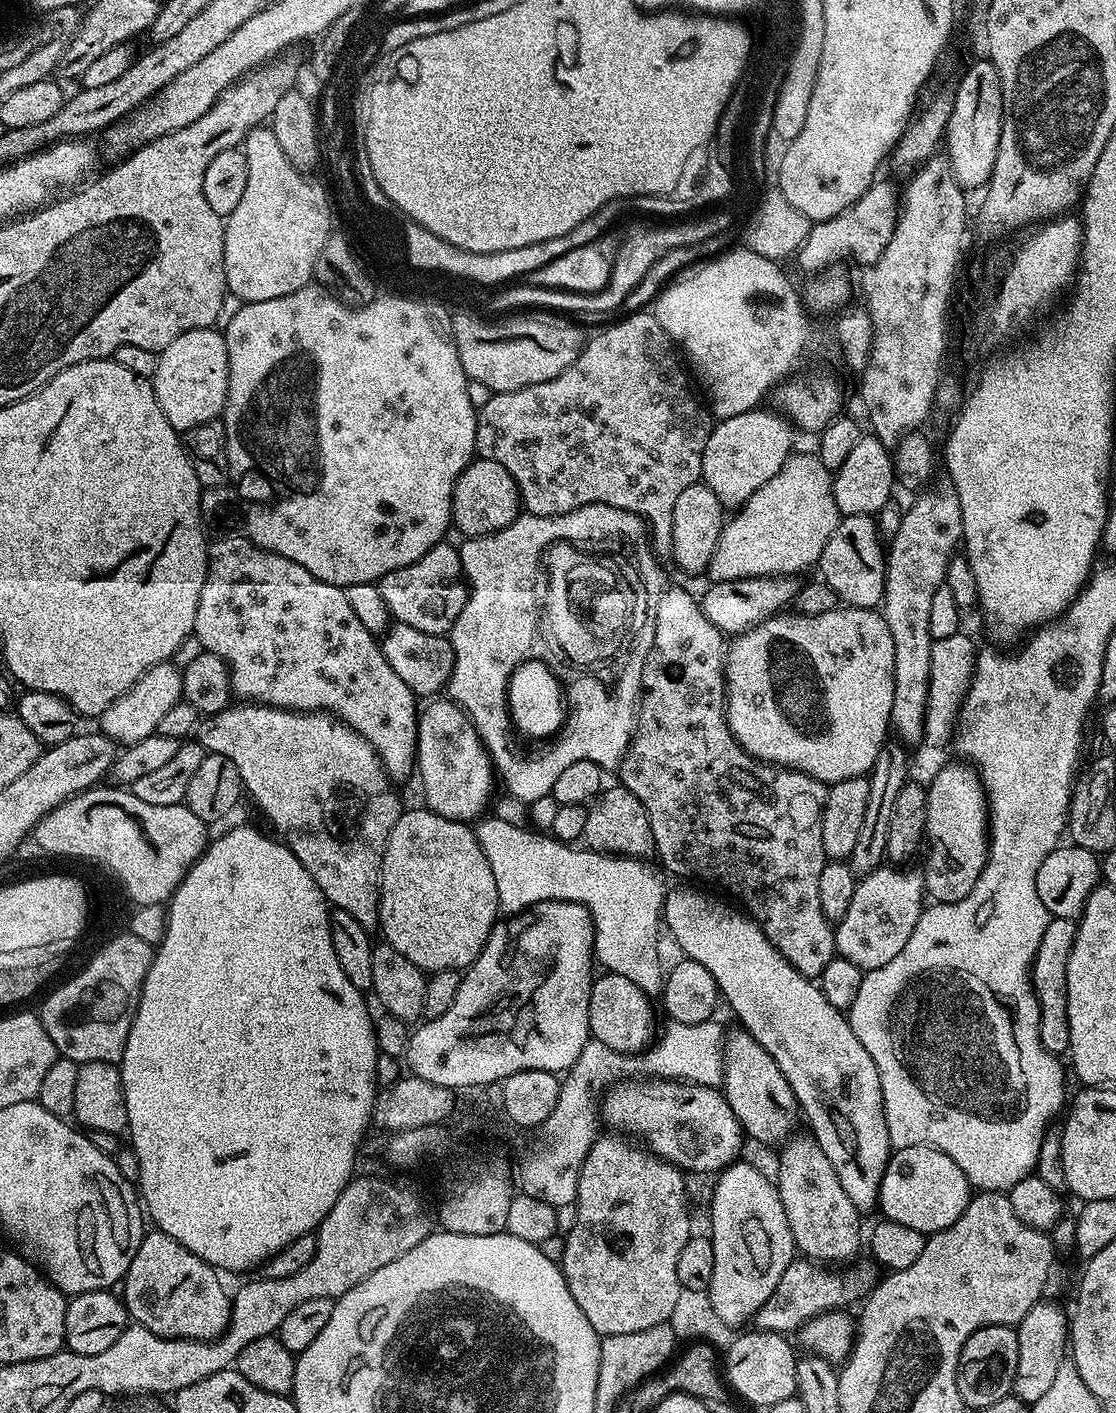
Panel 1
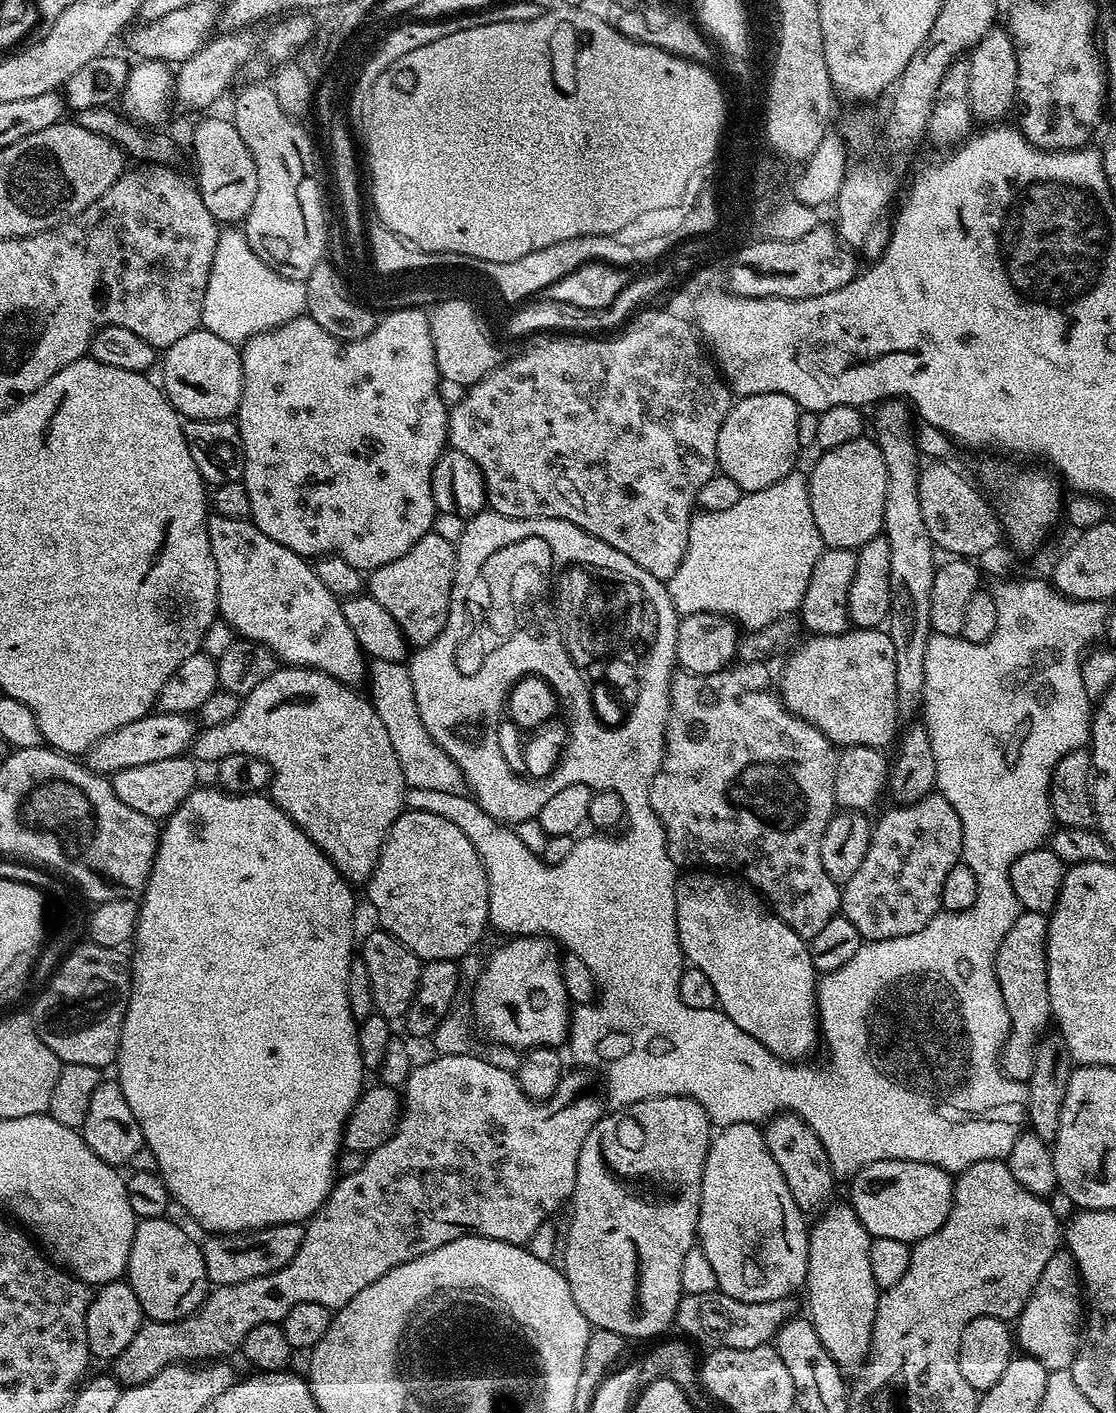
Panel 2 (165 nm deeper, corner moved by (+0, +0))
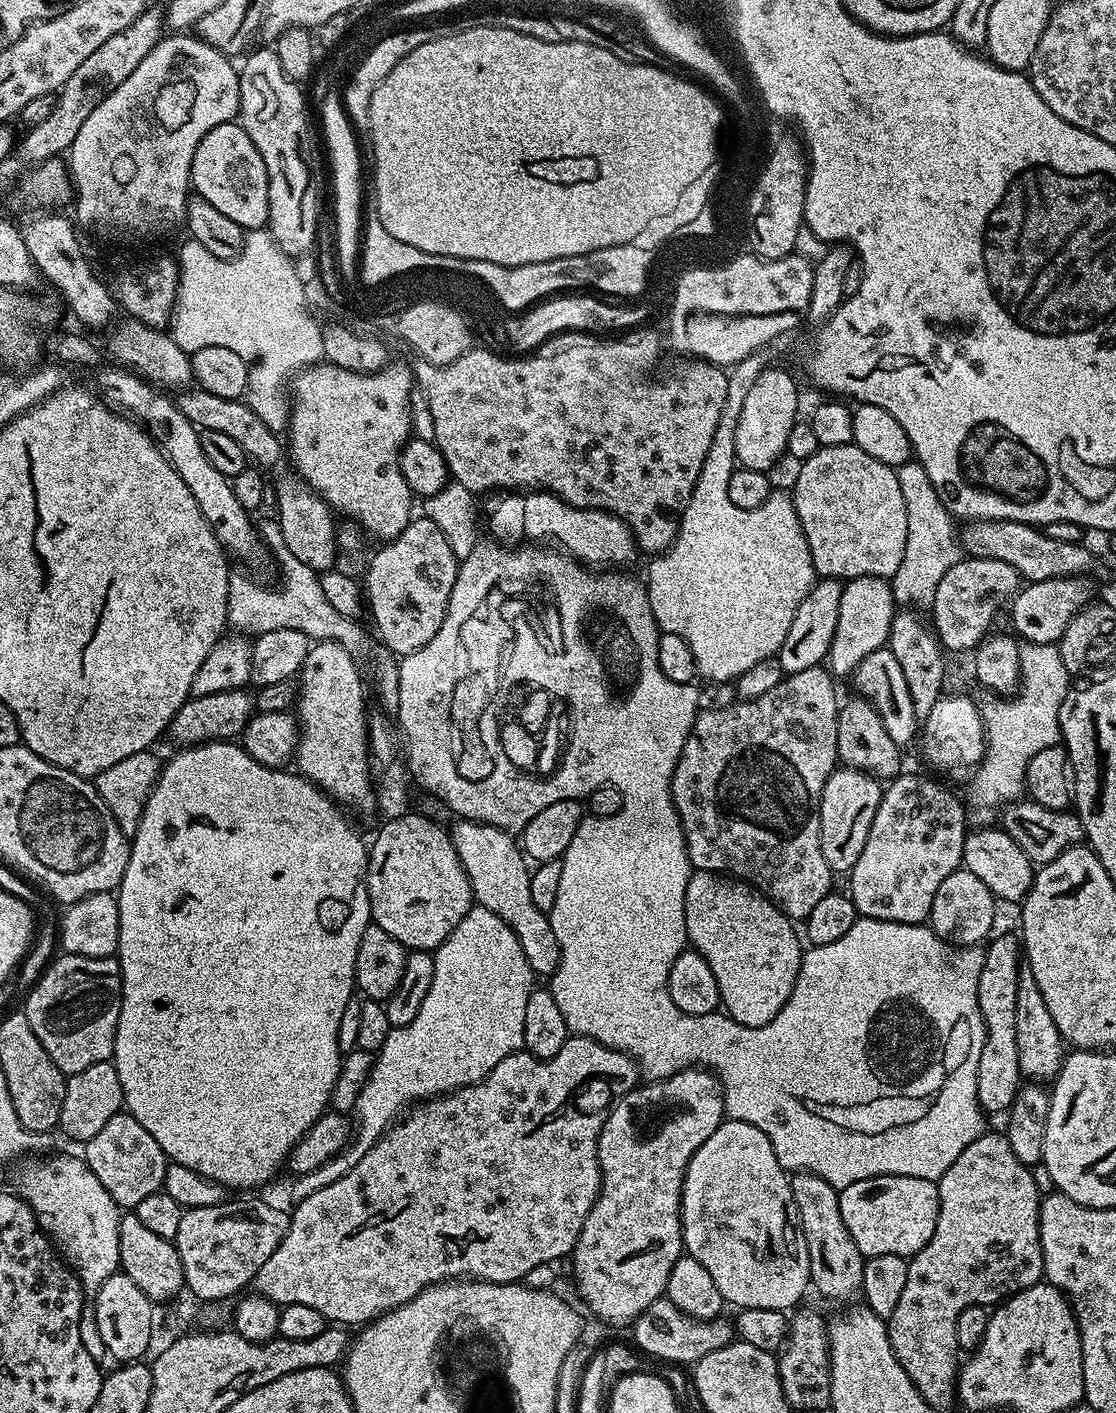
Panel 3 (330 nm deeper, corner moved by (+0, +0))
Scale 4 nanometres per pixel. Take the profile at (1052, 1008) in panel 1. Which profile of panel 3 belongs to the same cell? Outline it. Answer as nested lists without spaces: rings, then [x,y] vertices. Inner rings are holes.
[[[1015,935],[998,936],[984,948],[982,970],[978,974],[978,1006],[982,1010],[986,1030],[982,1058],[978,1058],[978,1102],[988,1114],[1007,1113],[1015,1104],[1016,1094],[1022,1087],[1018,1062],[1018,1034],[1014,1031],[1018,974],[1022,967],[1022,944]]]

